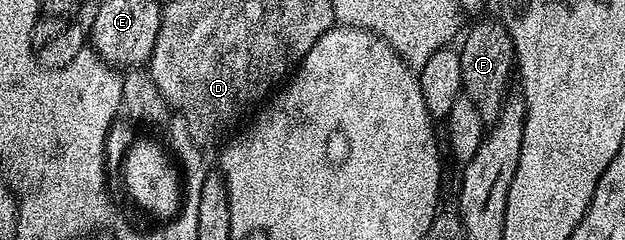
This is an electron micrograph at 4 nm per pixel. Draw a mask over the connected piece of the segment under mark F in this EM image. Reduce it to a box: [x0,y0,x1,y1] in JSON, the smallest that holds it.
[458,18,516,125]

